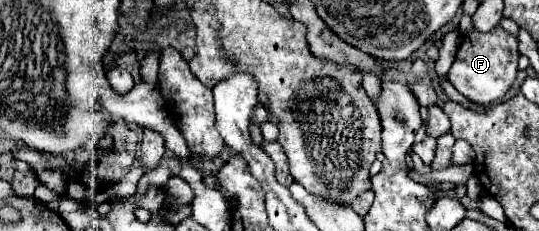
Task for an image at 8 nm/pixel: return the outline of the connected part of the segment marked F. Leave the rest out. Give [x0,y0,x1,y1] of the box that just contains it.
[448,27,518,105]

